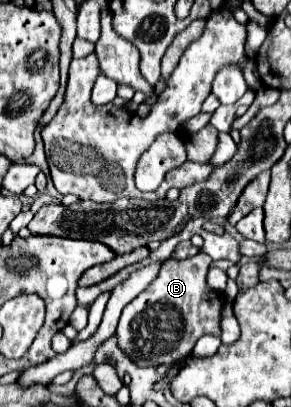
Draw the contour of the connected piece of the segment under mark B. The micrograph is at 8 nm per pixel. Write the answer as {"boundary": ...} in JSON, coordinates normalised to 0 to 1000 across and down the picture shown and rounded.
{"boundary":[[[694,617],[625,641],[577,636],[557,651],[536,690],[515,695],[509,715],[488,715],[460,740],[426,754],[399,818],[405,853],[460,897],[591,897],[632,882],[667,857],[687,823],[756,823],[749,784],[770,725],[708,705],[708,671],[722,641],[729,636]]]}

